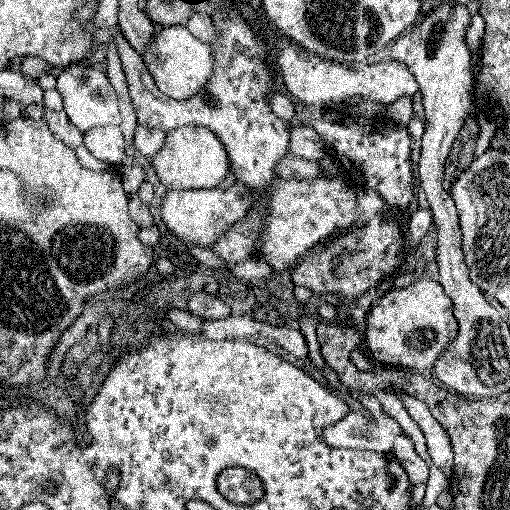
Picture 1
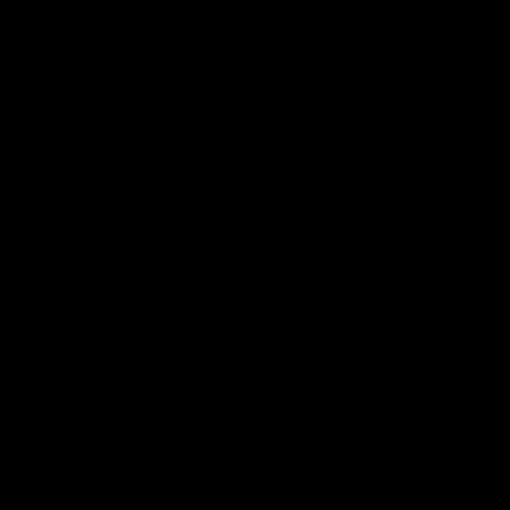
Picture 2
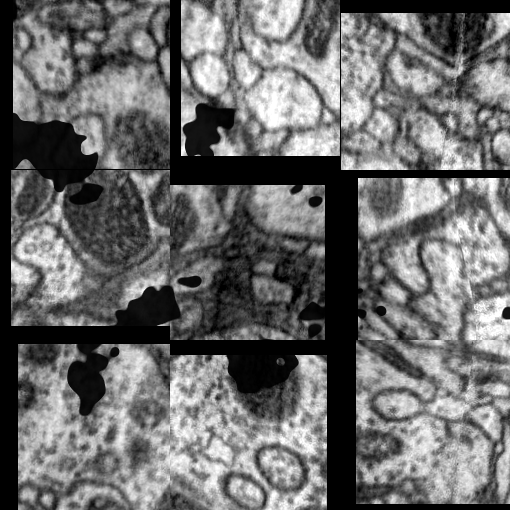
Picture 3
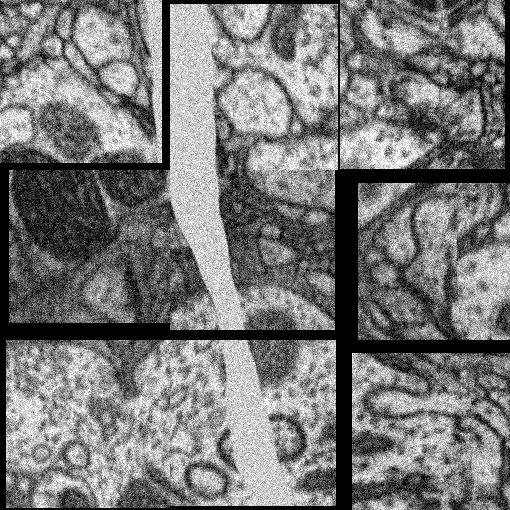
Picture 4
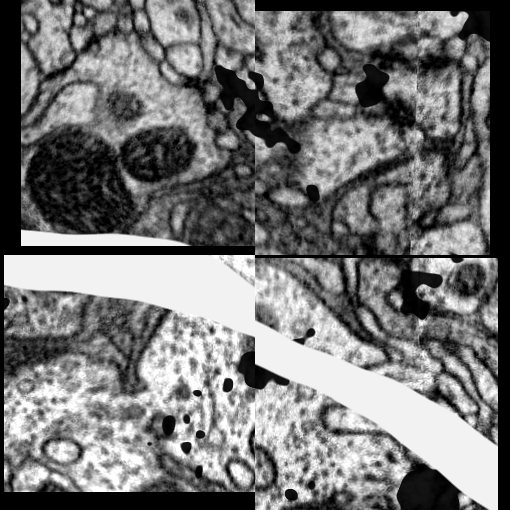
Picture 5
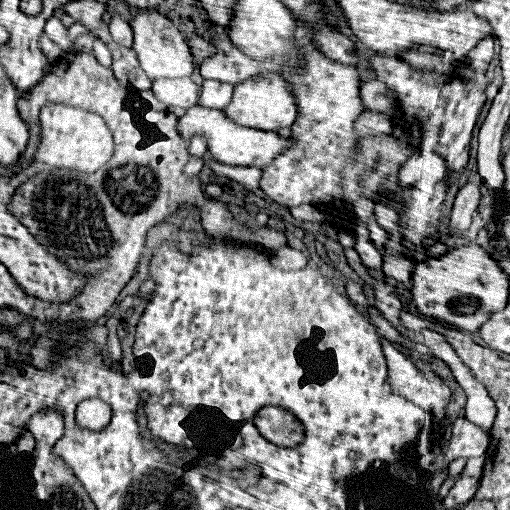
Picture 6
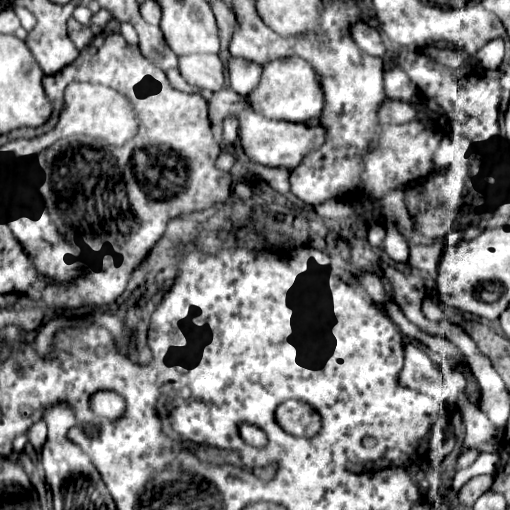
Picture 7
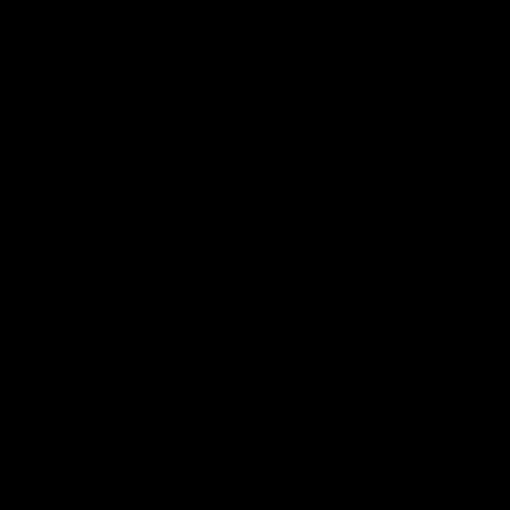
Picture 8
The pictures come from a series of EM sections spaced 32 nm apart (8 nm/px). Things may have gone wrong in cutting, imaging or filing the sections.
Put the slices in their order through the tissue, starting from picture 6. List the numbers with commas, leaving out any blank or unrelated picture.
6, 7, 1, 5, 4, 3

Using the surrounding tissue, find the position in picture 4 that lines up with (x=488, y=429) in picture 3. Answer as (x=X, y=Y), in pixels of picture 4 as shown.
(x=495, y=423)

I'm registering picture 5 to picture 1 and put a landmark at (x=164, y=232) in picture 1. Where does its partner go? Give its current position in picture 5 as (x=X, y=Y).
(x=242, y=141)

